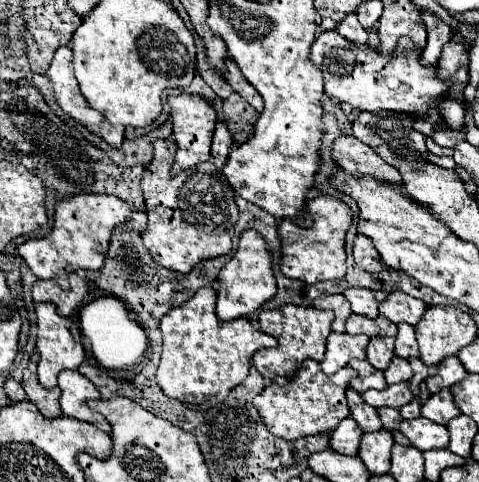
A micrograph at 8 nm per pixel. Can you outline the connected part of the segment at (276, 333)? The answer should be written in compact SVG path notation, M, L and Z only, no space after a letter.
M286 304L278 310L262 310L258 316L260 330L278 340L276 348L262 348L252 356L254 368L264 376L274 380L276 384L286 384L298 372L300 364L306 358L314 358L322 362L326 352L326 338L330 334L330 324L334 320L332 310L316 310L314 306L294 306Z

